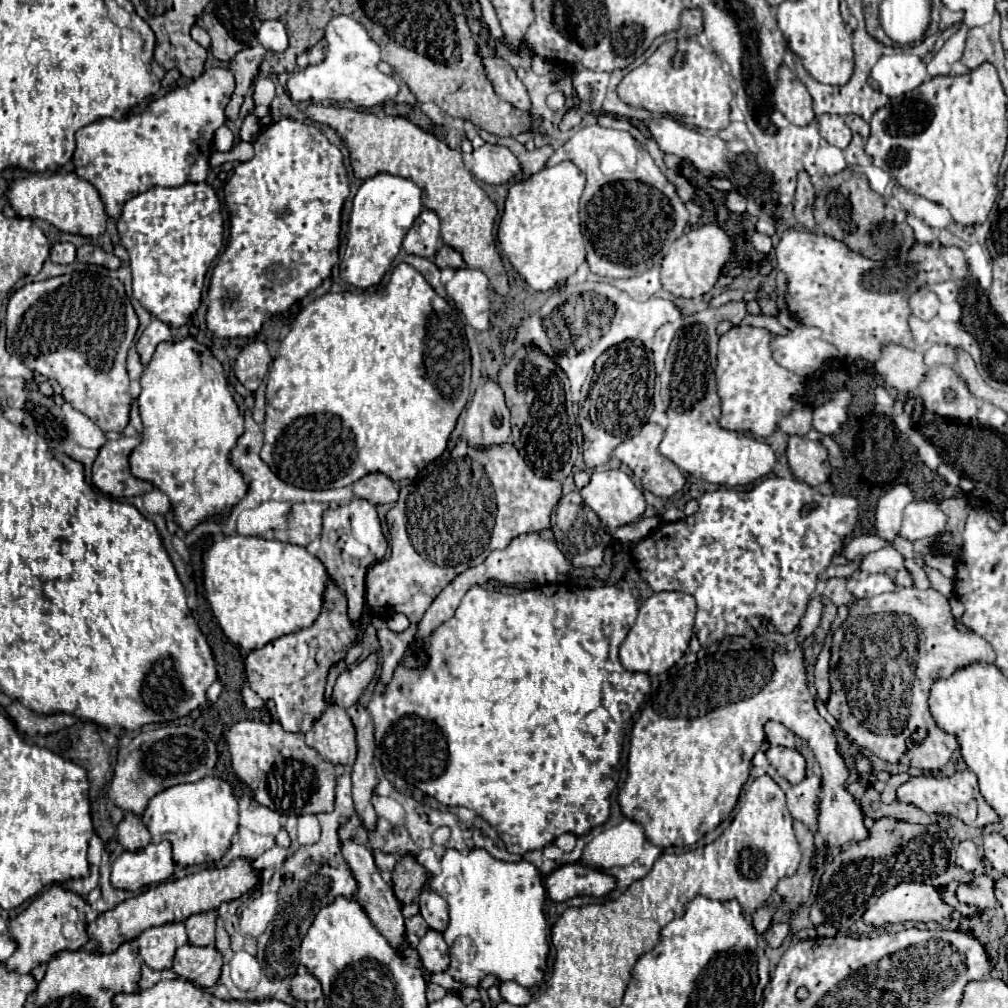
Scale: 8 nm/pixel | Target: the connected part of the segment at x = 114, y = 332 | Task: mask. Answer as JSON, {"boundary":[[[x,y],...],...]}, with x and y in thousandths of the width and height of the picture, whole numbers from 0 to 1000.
{"boundary":[[[72,270],[43,280],[31,280],[9,296],[5,323],[9,351],[19,353],[23,361],[35,371],[57,377],[57,381],[63,385],[64,399],[88,413],[102,429],[122,429],[128,419],[130,401],[124,355],[136,329],[138,317],[118,278],[98,270]]]}

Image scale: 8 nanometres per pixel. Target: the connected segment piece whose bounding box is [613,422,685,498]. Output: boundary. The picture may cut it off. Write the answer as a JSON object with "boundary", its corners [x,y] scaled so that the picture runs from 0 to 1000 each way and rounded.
{"boundary":[[[642,419],[628,435],[622,435],[620,438],[616,438],[616,440],[608,446],[608,450],[610,450],[618,460],[622,460],[622,462],[626,464],[626,468],[638,478],[638,484],[642,484],[642,486],[648,488],[650,492],[660,492],[660,494],[664,494],[664,492],[668,492],[672,486],[678,484],[680,474],[678,474],[676,466],[674,466],[666,456],[662,456],[660,452],[656,452],[656,450],[652,448],[652,442],[654,442],[656,435],[658,435],[658,425],[652,423],[652,421]]]}

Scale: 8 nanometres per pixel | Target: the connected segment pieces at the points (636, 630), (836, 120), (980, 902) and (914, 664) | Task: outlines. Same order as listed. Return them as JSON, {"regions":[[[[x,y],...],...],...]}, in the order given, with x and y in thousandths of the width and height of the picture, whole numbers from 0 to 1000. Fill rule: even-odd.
{"regions":[[[[654,587],[648,589],[636,603],[634,611],[614,643],[614,653],[620,665],[640,667],[644,671],[664,665],[680,649],[688,631],[689,593],[680,587]]],[[[814,113],[813,115],[813,131],[822,143],[826,143],[830,147],[838,147],[846,135],[844,129],[840,127],[840,123],[836,121],[836,117],[828,115],[828,113]]],[[[978,868],[968,869],[963,877],[951,877],[948,883],[951,895],[971,899],[971,901],[989,901],[991,895],[985,887],[985,873]]],[[[904,581],[904,583],[892,583],[888,587],[872,589],[866,593],[850,595],[842,607],[842,613],[834,619],[834,623],[830,623],[826,631],[824,665],[822,665],[824,688],[820,694],[820,704],[832,716],[840,732],[846,738],[862,744],[864,748],[876,754],[882,754],[884,758],[894,756],[898,762],[934,764],[941,756],[945,744],[951,738],[945,728],[939,728],[928,718],[922,706],[922,698],[920,698],[922,685],[928,675],[939,673],[949,663],[955,663],[967,657],[985,659],[987,647],[983,639],[971,629],[967,629],[965,625],[959,625],[959,627],[949,625],[949,617],[943,609],[943,601],[934,587],[926,583],[912,585]],[[912,720],[922,722],[922,732],[918,732],[918,736],[908,738],[904,744],[900,744],[898,734],[904,732],[904,728]]]]}

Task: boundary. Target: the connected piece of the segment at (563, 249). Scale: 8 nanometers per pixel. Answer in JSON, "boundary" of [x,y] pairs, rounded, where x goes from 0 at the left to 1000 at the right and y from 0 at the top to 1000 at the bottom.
{"boundary":[[[557,161],[553,165],[539,167],[537,171],[529,173],[525,179],[517,183],[509,183],[505,187],[493,238],[497,242],[497,248],[509,262],[509,266],[533,290],[543,290],[553,282],[561,280],[580,260],[578,232],[574,226],[574,196],[576,196],[578,185],[580,181],[578,181],[578,173],[574,173],[574,167],[568,161]]]}

